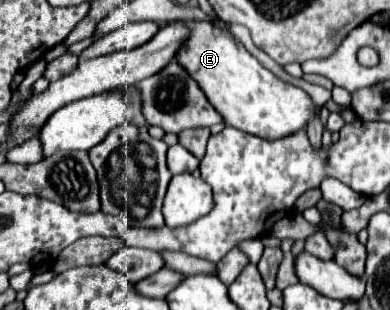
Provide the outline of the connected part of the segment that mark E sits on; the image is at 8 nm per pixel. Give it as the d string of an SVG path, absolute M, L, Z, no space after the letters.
M180 19L180 23L188 27L190 33L180 45L176 61L202 87L206 99L222 115L226 125L262 139L280 139L298 131L300 127L306 127L308 119L314 115L314 103L306 91L280 81L274 73L262 67L258 59L252 57L246 47L226 29L198 19Z

